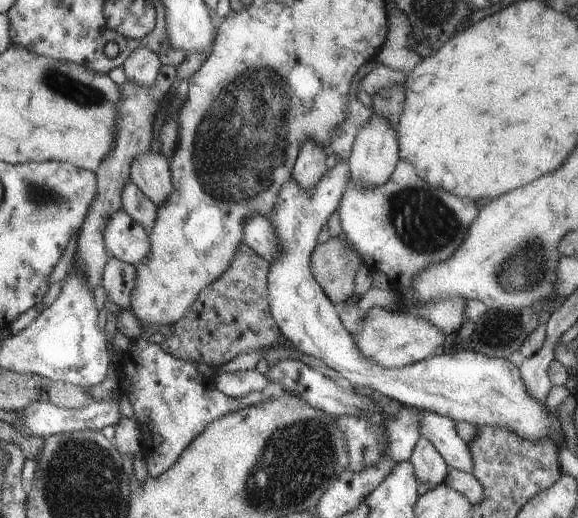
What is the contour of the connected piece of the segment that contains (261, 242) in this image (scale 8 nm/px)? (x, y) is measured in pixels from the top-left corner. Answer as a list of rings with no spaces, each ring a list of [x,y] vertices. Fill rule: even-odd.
[[[256,215],[246,225],[243,244],[252,247],[269,264],[277,258],[277,236],[275,226],[263,215]]]

